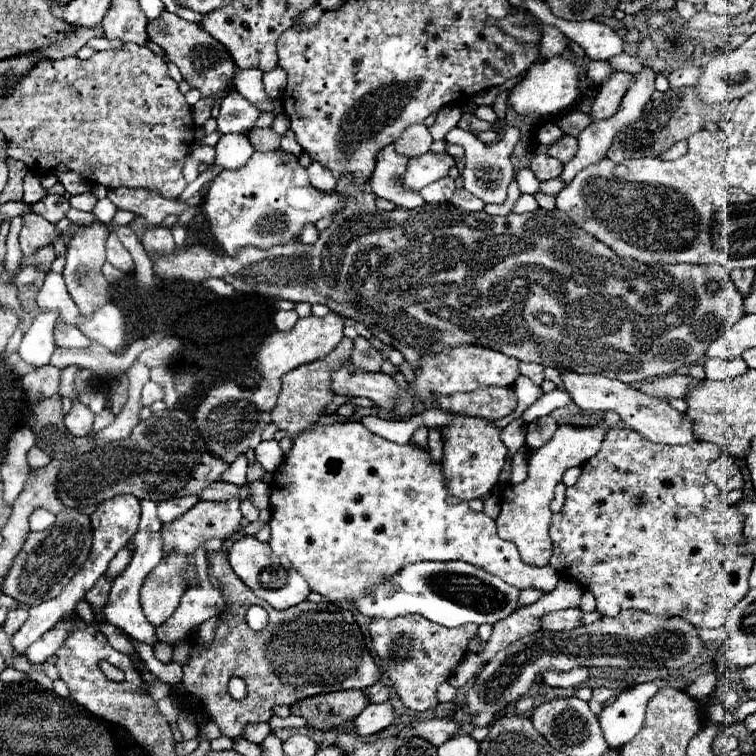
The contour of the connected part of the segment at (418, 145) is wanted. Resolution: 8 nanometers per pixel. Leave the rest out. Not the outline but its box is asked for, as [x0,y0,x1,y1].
[395,124,433,158]

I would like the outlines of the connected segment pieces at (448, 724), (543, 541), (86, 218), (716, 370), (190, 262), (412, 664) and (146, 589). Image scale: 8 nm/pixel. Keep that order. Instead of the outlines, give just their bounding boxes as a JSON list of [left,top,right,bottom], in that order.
[[399,718,459,746],[497,426,605,566],[67,208,97,226],[705,358,747,380],[153,174,743,384],[369,614,477,710],[141,558,187,626]]

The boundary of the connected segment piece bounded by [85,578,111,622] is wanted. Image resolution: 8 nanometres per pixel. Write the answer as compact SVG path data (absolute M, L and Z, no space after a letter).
M99 578L97 580L97 584L89 590L89 594L85 596L85 600L91 604L91 608L93 608L93 612L95 612L95 618L101 622L103 618L101 618L101 614L99 614L99 610L101 610L101 606L105 606L105 598L109 596L109 590L111 590L111 582L109 580L105 580L105 578Z

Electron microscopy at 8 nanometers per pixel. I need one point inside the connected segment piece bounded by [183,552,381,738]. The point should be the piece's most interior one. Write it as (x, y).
(309, 649)

